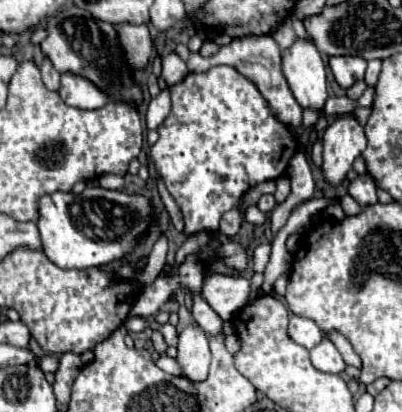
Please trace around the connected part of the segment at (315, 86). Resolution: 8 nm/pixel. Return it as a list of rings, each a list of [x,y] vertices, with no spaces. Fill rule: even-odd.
[[[295,40],[281,58],[283,74],[295,100],[303,108],[323,108],[327,100],[327,76],[321,54],[309,40]]]

